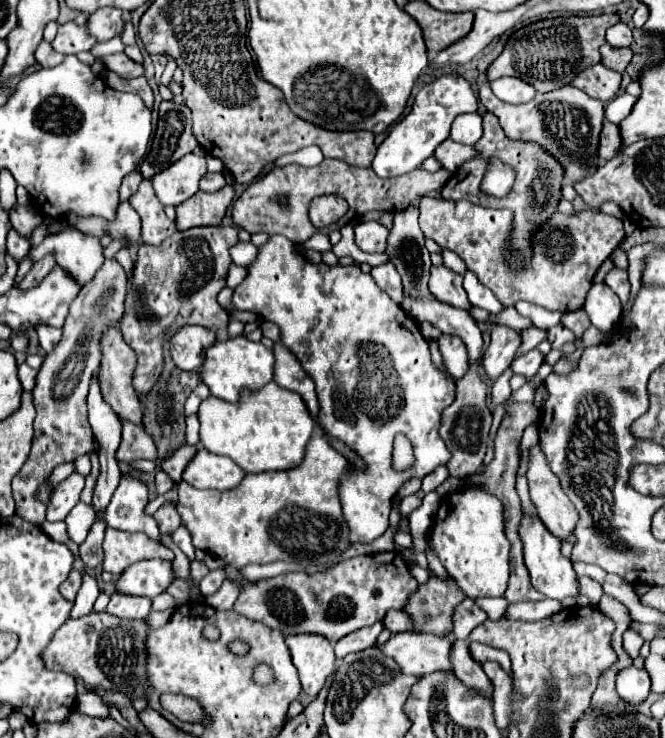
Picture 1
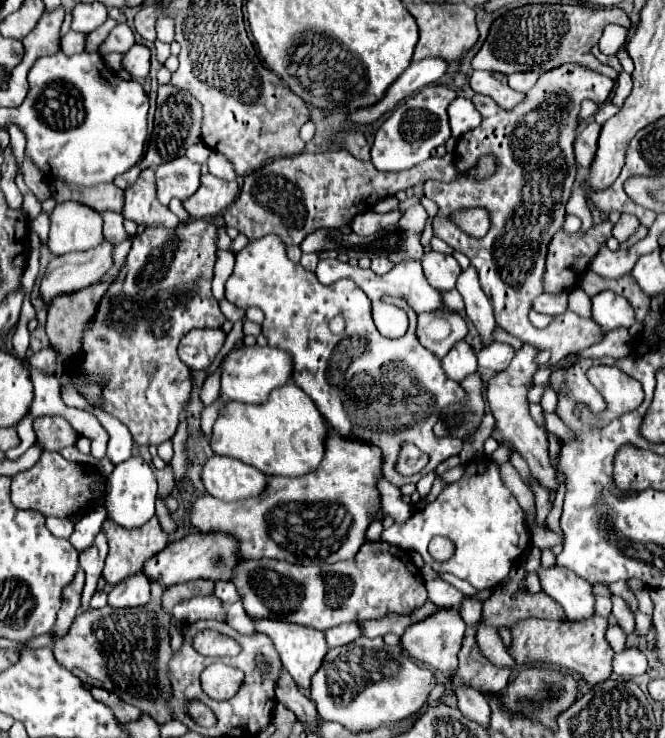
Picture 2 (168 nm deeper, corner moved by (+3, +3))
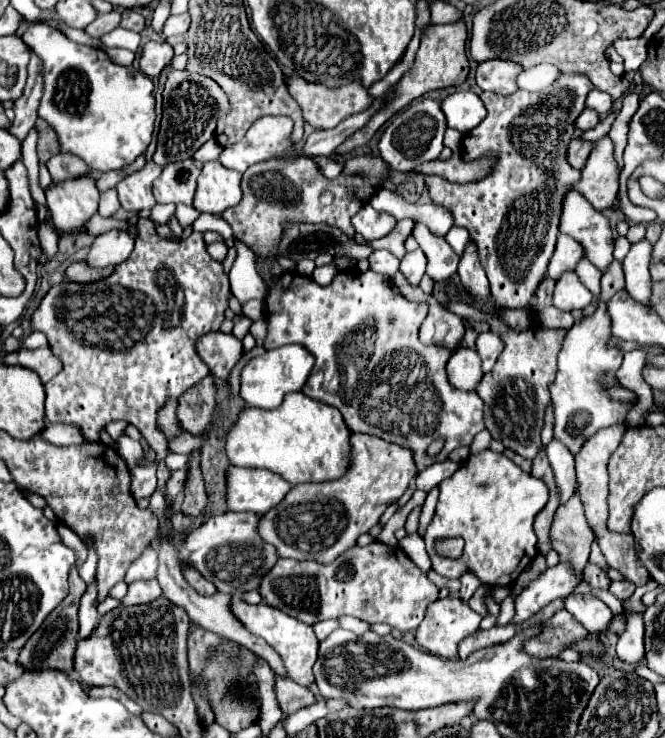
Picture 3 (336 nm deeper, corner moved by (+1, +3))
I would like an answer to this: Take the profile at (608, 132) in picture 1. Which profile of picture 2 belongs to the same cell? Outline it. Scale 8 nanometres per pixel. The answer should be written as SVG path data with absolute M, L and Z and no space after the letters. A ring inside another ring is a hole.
M591 120L575 138L575 158L581 168L591 168L591 162L597 152L599 134L601 134L601 124Z

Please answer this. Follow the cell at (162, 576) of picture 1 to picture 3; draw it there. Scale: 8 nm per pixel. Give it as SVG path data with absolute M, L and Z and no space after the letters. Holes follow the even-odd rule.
M225 512L211 516L197 530L189 532L179 548L179 558L197 566L197 570L217 586L219 592L237 594L257 590L263 576L277 564L277 548L257 534L259 516L251 512Z

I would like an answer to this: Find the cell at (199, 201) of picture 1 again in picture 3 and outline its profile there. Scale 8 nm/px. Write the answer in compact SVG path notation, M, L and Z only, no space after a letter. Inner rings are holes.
M213 160L201 168L195 192L195 208L199 212L221 214L241 200L241 174Z

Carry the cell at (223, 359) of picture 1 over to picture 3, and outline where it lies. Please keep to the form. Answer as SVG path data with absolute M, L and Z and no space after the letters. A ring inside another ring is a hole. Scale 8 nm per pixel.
M287 344L275 350L267 350L263 356L253 358L241 372L241 398L247 402L247 406L255 408L277 408L285 394L299 392L303 384L307 382L311 370L313 370L315 358L299 344Z

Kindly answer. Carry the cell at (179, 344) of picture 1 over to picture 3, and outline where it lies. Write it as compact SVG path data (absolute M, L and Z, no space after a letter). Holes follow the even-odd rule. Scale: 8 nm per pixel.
M219 330L213 334L205 334L201 342L197 342L197 352L201 354L201 360L205 360L213 376L227 380L231 368L243 354L243 344L233 334L223 334Z

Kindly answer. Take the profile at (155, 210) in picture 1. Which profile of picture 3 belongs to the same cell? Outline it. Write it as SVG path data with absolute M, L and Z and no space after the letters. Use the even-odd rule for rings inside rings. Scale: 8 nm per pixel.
M149 160L141 170L123 178L117 184L121 208L129 210L129 212L141 212L145 208L153 208L155 198L151 194L151 184L161 174L161 170L163 170L161 166L157 166L155 162Z

